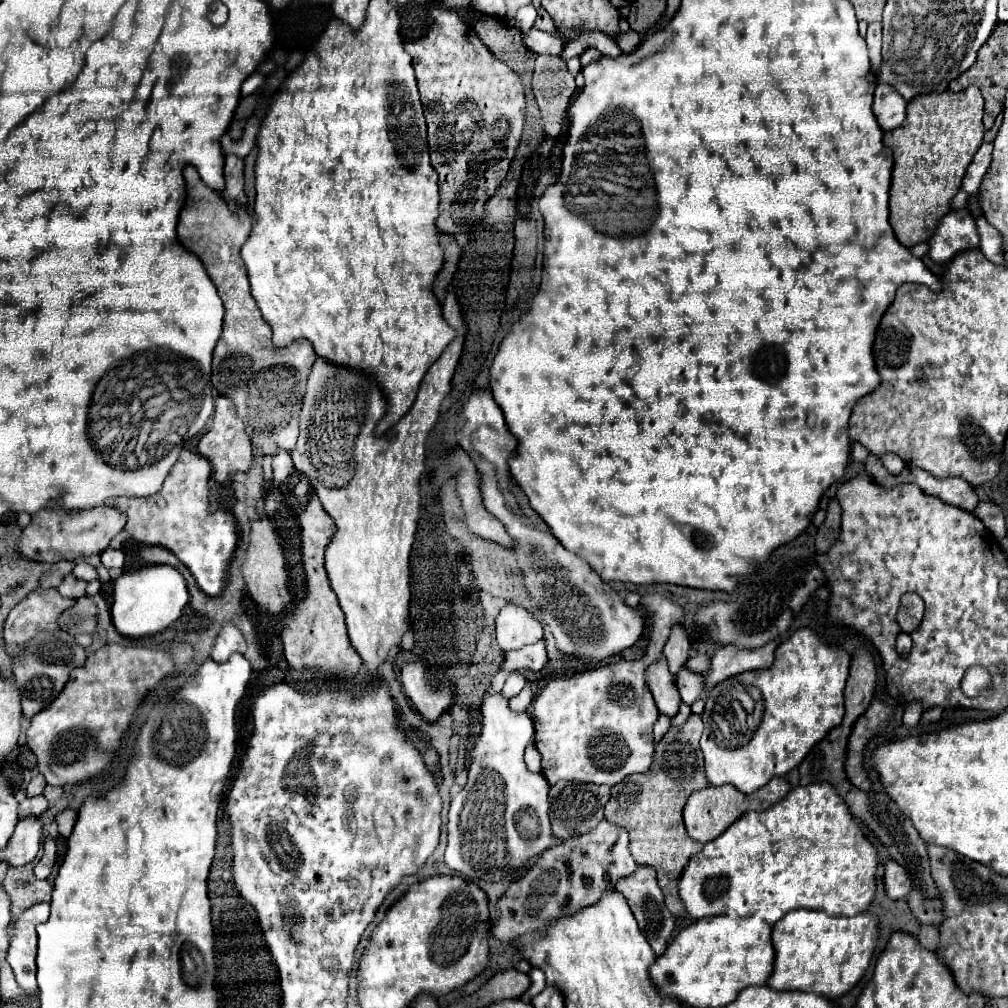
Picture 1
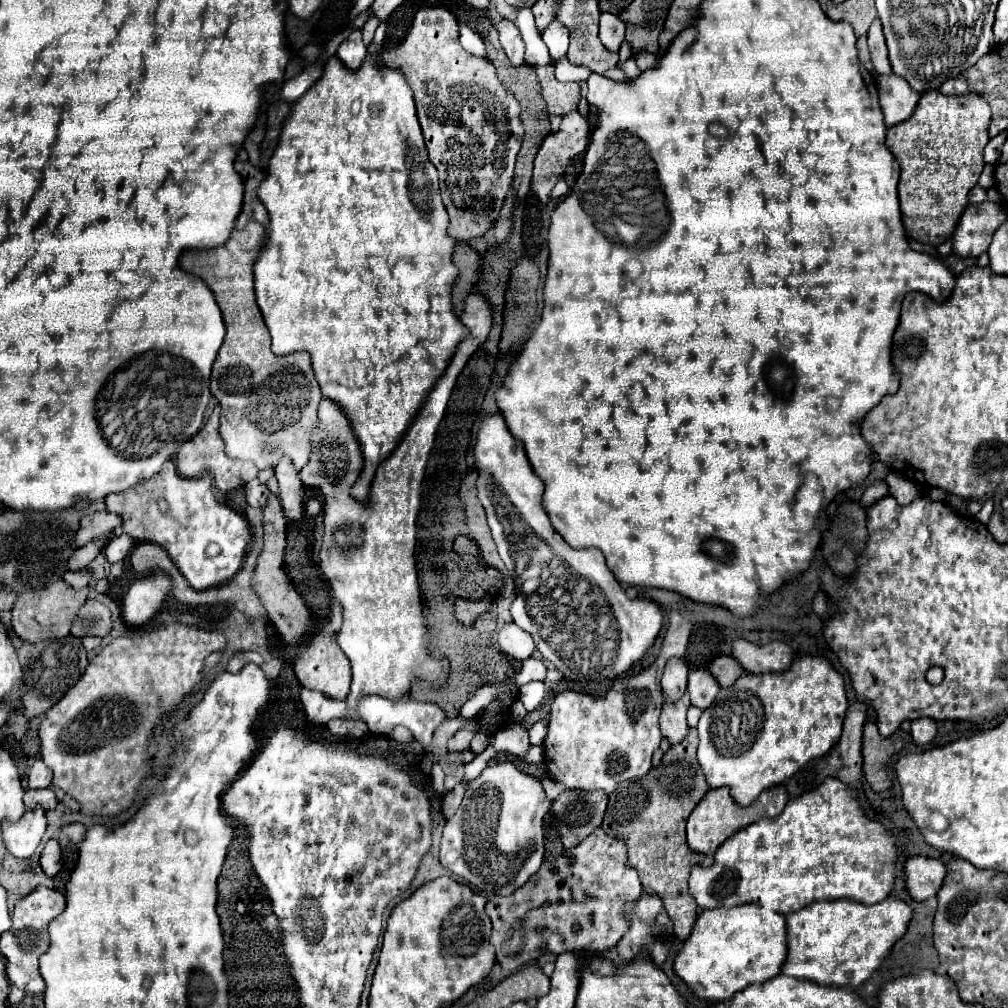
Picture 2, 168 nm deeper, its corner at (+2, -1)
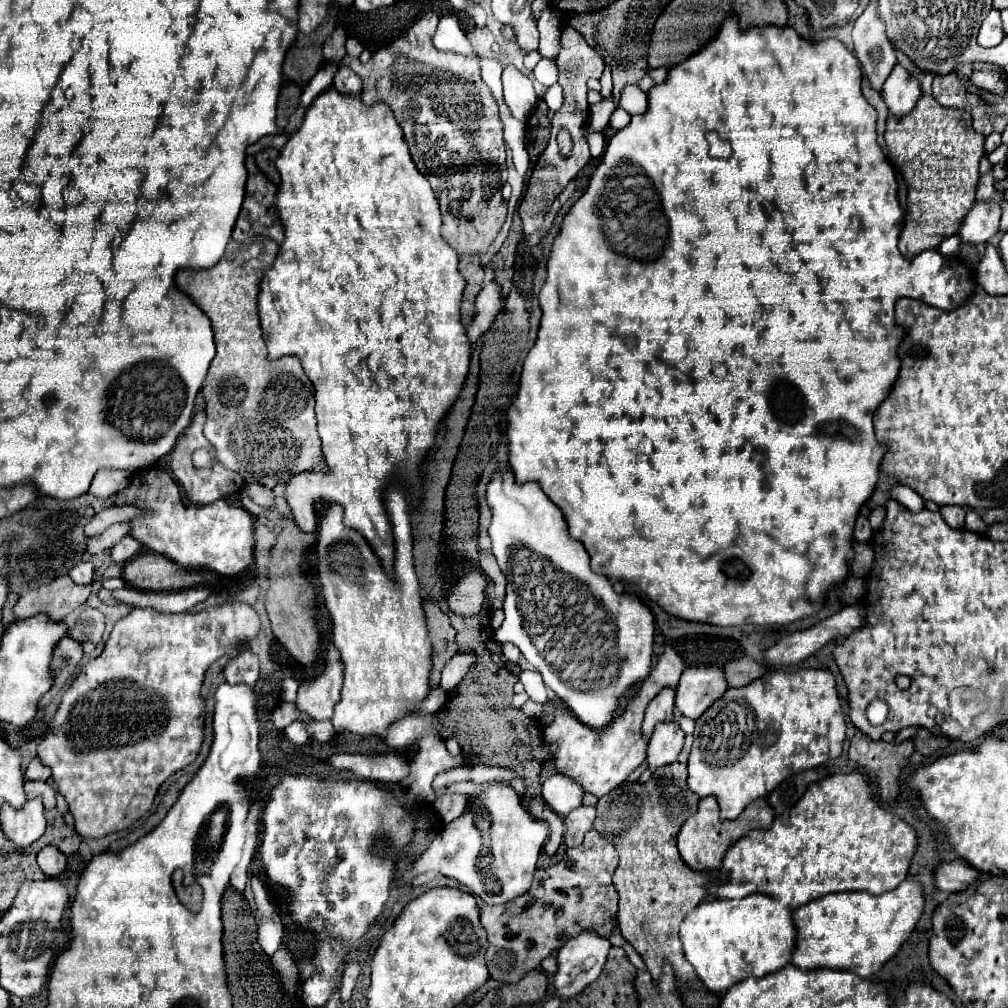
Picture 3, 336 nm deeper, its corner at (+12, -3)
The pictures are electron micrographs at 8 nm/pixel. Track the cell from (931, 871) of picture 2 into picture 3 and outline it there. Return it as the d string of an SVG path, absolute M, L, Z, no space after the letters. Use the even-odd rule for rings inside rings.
M954 860L936 868L936 886L946 892L960 892L974 884L982 874L964 860Z

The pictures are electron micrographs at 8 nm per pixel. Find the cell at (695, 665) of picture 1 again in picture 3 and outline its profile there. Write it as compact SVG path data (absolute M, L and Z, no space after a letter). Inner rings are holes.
M740 658L740 660L734 660L734 662L728 662L724 666L724 674L726 674L726 680L730 686L746 686L750 684L752 680L760 678L764 672L768 670L768 666L752 660L752 658Z

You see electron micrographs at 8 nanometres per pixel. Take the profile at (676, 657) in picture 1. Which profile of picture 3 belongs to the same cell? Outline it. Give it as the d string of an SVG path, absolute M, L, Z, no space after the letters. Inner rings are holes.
M670 688L662 690L648 706L642 722L642 734L646 740L650 740L654 726L660 722L670 722L674 714L674 692Z

